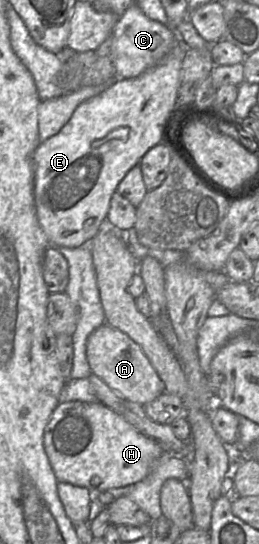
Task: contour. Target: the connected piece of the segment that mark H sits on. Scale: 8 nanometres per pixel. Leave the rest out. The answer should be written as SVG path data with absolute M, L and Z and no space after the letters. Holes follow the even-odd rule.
M71 401L60 403L56 409L53 411L52 416L45 428L44 432L44 449L55 476L59 482L66 482L80 487L86 487L92 495L92 500L94 496L103 491L122 491L128 486L131 486L141 480L143 480L151 471L154 462L164 453L163 447L154 439L146 436L139 430L137 430L133 425L127 422L122 416L114 412L112 409L106 407L101 403L87 403L81 401ZM93 476L98 476L101 482L98 486L91 484L91 479Z

